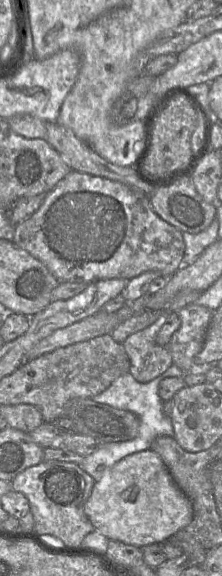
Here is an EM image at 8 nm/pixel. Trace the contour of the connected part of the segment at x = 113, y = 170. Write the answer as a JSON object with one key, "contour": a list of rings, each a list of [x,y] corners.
{"contour":[[[58,122],[46,123],[45,140],[74,171],[117,181],[133,189],[150,190],[131,166],[118,166],[108,162],[72,130]]]}

